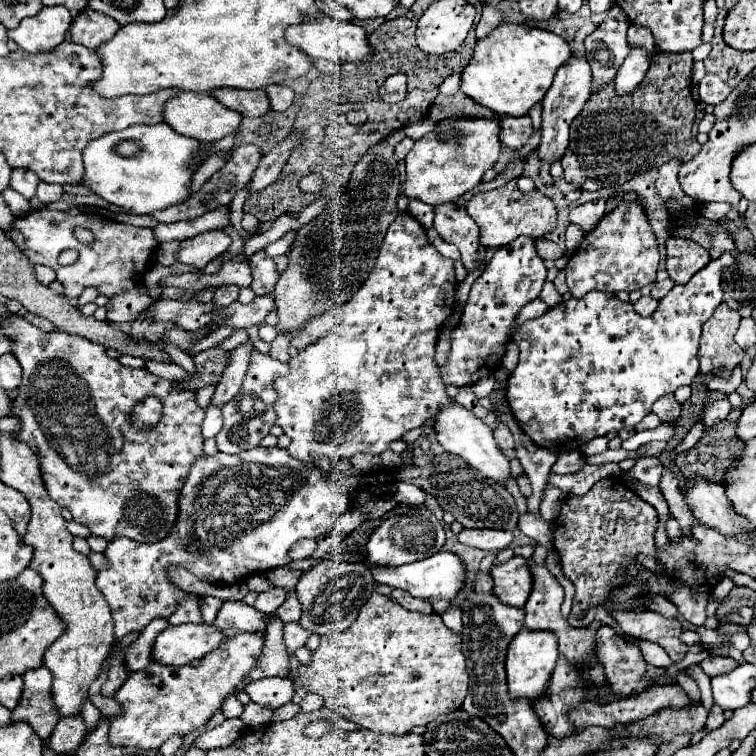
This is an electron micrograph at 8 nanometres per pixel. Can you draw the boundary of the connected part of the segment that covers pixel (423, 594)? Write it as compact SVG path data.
M438 552L436 556L430 556L428 560L420 560L416 564L404 564L400 568L372 568L370 564L368 564L368 568L374 574L376 582L386 584L390 588L406 590L412 596L422 598L422 600L430 600L430 598L452 600L464 582L464 564L452 552Z

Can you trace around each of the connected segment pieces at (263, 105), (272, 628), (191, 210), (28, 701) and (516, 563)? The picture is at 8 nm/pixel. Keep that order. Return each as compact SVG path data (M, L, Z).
M220 88L214 92L214 98L230 110L236 110L242 116L264 116L270 110L270 100L266 90L236 90L236 88Z
M272 616L268 620L268 632L264 640L264 652L260 656L260 666L252 670L252 676L248 676L248 680L244 680L244 684L240 684L240 688L236 688L234 694L242 692L244 686L252 680L266 678L266 676L288 676L290 668L288 668L288 652L282 640L282 626L284 624L278 616Z
M240 144L238 148L232 150L232 160L228 160L216 174L212 174L206 184L200 188L198 194L190 196L188 200L184 200L182 204L176 204L172 208L164 208L160 212L154 212L152 216L158 220L158 222L180 222L180 220L194 220L210 210L216 210L218 206L224 206L224 204L230 204L232 198L236 196L238 190L244 188L246 182L250 182L252 178L252 172L256 170L256 164L260 164L260 158L262 158L262 152L256 144Z
M40 666L24 674L24 692L18 706L12 710L12 720L28 720L34 732L46 740L56 722L56 704L52 704L52 674Z
M512 556L506 562L494 562L490 568L494 580L494 596L508 606L524 606L532 590L532 574L522 556Z

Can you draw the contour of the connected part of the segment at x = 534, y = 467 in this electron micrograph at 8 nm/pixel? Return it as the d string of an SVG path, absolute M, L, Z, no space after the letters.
M509 406L495 412L498 418L505 422L508 428L510 428L514 436L518 460L520 460L520 464L522 464L526 476L530 478L532 496L528 498L528 510L530 510L530 512L538 512L538 510L540 510L540 494L542 494L542 490L544 490L544 484L546 484L548 474L550 474L550 468L552 468L552 464L556 462L558 454L552 452L552 450L544 450L544 448L538 448L534 454L530 454L524 447L523 432L515 421Z

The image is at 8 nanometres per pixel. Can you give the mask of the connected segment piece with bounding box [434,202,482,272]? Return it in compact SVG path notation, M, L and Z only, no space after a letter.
M454 202L440 204L434 208L434 212L436 212L434 228L446 242L458 246L466 272L472 272L480 262L478 256L478 250L482 248L478 240L480 228L476 228L474 220L466 214L466 210L462 206L456 206Z

